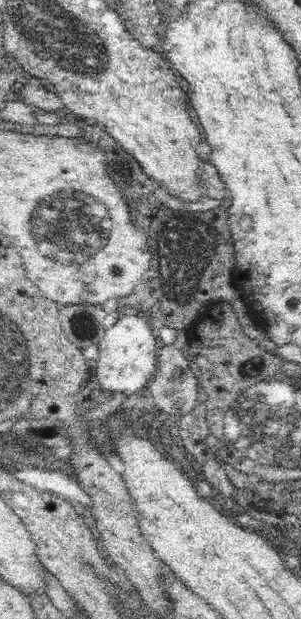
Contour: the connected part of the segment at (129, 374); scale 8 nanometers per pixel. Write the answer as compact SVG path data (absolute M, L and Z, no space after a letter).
M122 314L116 323L105 330L105 335L99 342L99 357L92 371L95 376L90 382L89 390L103 392L122 392L124 396L132 396L136 392L144 393L144 388L150 380L157 366L157 352L159 339L150 329L146 316Z

